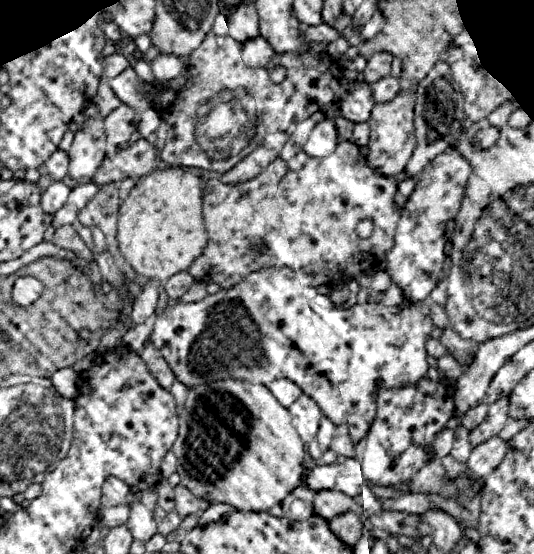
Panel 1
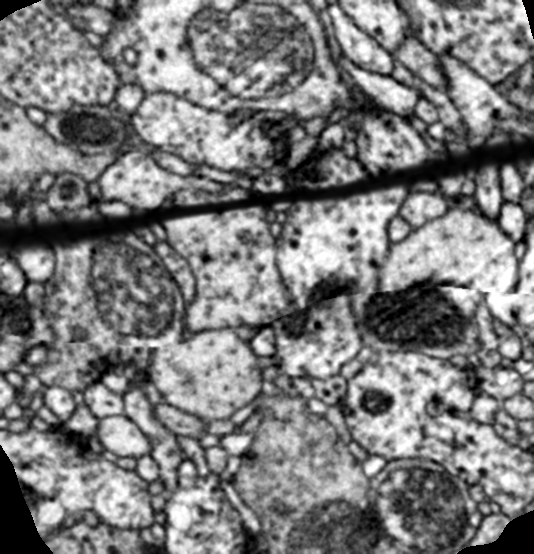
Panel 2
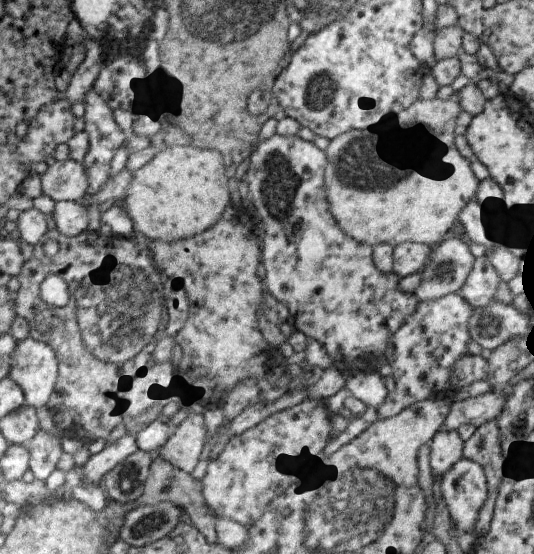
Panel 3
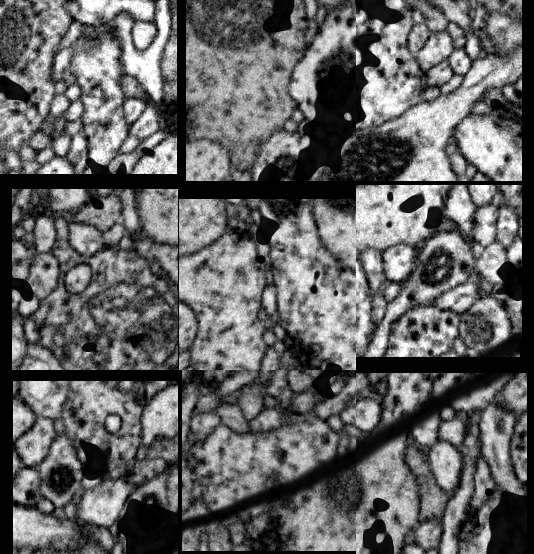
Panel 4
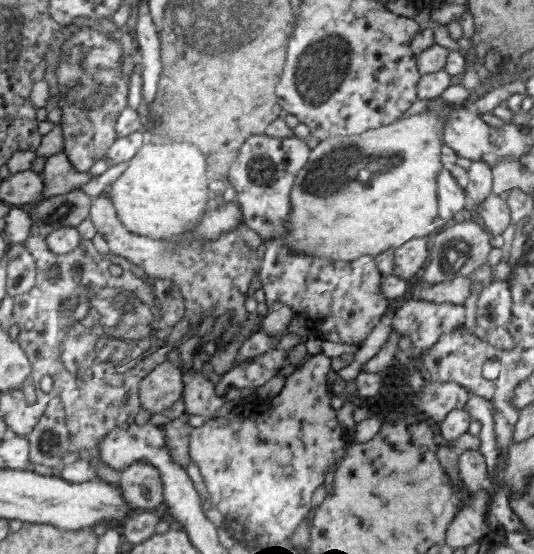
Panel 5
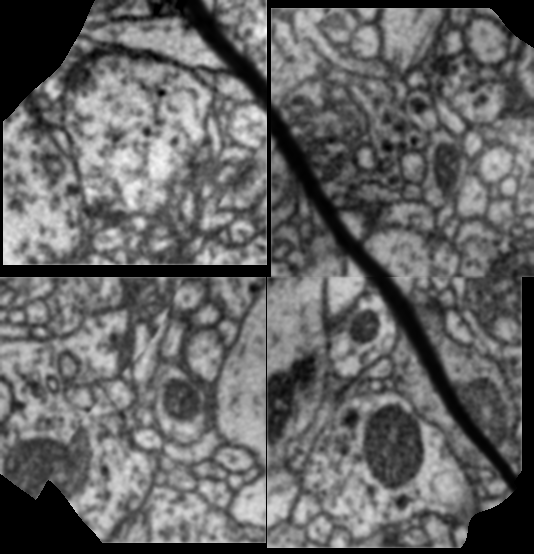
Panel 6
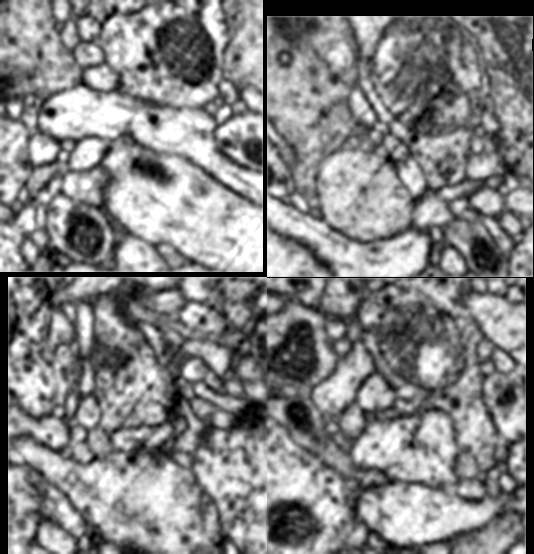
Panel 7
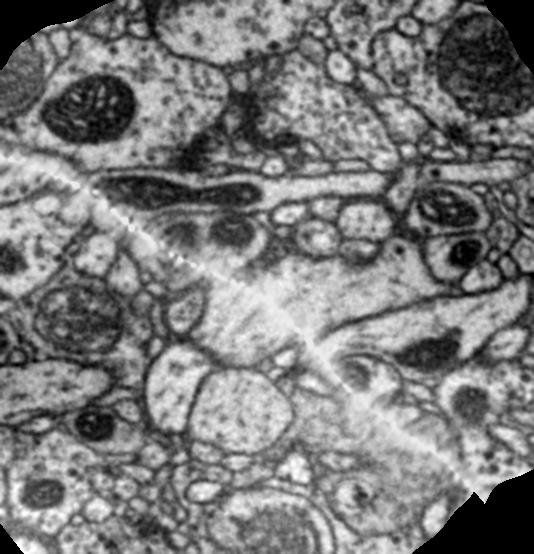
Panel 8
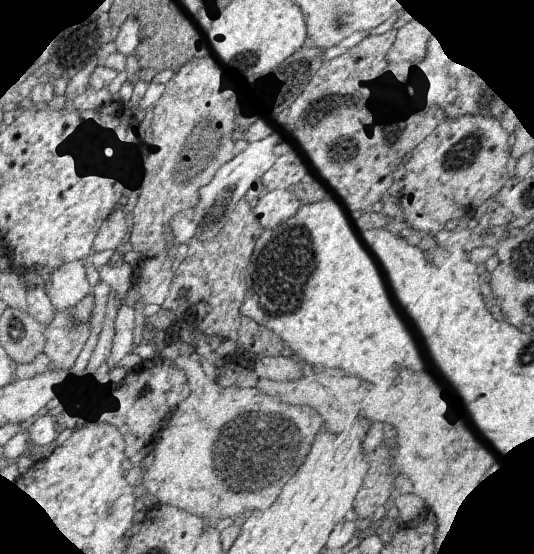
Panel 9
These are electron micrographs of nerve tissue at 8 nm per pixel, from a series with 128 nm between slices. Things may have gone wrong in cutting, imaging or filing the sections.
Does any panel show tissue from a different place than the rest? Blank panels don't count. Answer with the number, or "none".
9

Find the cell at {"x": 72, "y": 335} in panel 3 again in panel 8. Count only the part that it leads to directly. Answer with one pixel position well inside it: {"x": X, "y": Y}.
{"x": 73, "y": 316}

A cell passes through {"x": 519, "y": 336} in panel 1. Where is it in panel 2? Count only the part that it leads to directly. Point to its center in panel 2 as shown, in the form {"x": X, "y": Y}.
{"x": 388, "y": 93}

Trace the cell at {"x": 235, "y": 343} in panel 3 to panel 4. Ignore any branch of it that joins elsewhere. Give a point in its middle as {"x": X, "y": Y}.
{"x": 223, "y": 285}

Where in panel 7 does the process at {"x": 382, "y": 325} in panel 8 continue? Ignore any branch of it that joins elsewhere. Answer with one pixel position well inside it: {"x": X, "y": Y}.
{"x": 83, "y": 113}

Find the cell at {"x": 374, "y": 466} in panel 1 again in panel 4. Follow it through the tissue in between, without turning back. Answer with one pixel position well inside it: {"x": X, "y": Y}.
{"x": 426, "y": 333}

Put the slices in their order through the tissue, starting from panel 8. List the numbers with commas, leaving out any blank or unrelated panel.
8, 7, 6, 5, 4, 3, 2, 1

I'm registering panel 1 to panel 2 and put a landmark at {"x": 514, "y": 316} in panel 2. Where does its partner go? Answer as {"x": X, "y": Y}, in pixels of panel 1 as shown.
{"x": 209, "y": 528}

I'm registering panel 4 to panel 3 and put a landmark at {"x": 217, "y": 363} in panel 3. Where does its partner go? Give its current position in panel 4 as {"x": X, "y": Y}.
{"x": 227, "y": 372}

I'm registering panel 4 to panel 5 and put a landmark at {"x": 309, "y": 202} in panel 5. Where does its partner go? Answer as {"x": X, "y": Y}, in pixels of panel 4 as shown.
{"x": 324, "y": 219}

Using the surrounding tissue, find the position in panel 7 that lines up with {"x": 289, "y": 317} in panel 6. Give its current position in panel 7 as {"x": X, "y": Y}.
{"x": 220, "y": 217}

